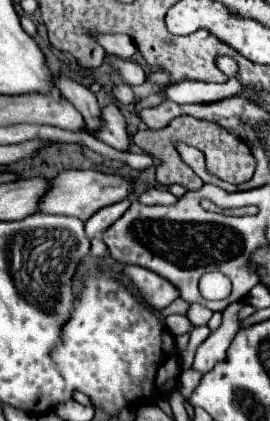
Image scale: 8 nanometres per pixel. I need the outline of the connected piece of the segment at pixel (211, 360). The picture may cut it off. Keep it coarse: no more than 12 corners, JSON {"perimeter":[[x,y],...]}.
{"perimeter":[[243,301],[223,311],[223,323],[199,345],[193,369],[205,375],[239,331],[237,311]]}

